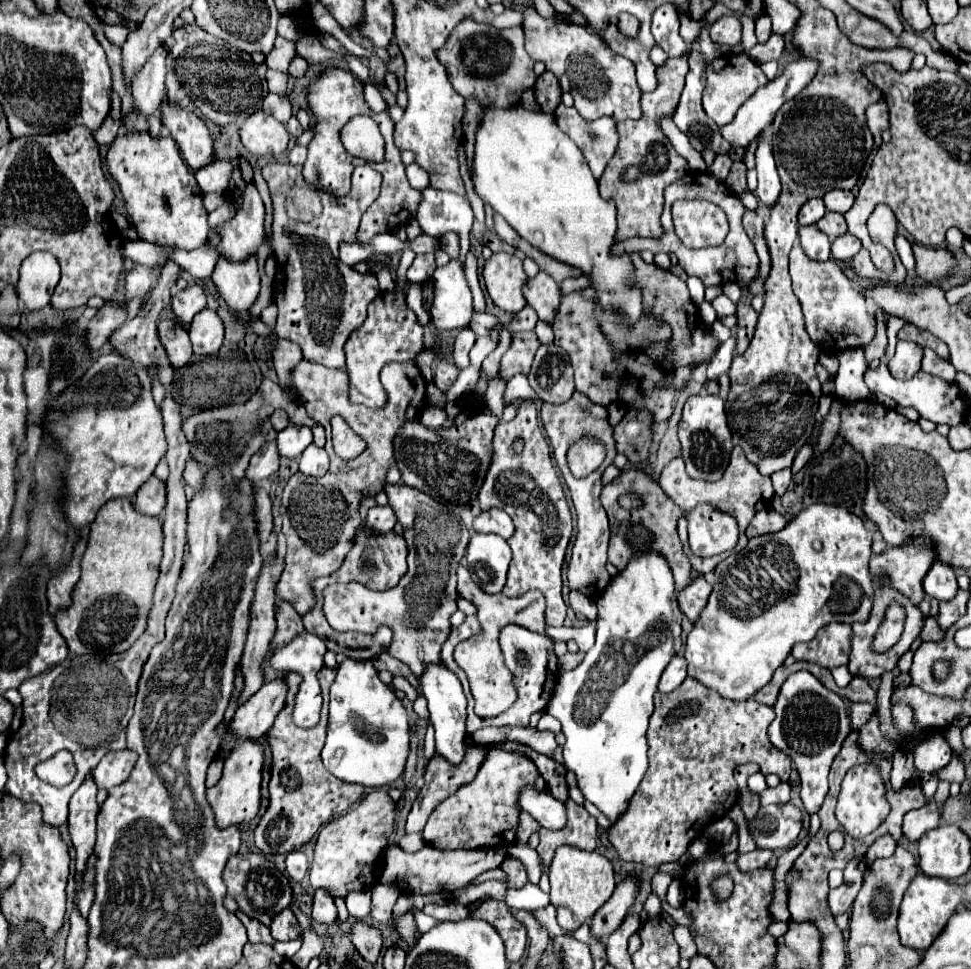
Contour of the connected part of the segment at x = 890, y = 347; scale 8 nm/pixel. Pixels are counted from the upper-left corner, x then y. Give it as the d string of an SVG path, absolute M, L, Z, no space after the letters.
M887 317L887 321L885 321L885 327L887 327L887 349L885 349L885 353L895 353L897 333L903 325L905 325L905 321L899 317Z

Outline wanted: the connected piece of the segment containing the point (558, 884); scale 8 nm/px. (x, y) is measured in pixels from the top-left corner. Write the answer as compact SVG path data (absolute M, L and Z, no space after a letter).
M561 845L555 851L555 857L549 865L549 881L551 903L557 909L557 921L565 931L575 931L579 925L589 921L615 889L611 861L597 851L581 851L573 845Z

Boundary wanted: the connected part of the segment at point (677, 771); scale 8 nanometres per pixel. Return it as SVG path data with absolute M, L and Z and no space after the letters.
M687 677L675 691L667 695L655 693L655 713L651 715L647 729L647 773L637 787L637 793L631 797L627 813L609 829L609 839L615 845L619 857L623 861L651 867L677 861L687 851L691 841L701 837L701 831L705 831L713 821L727 815L729 809L737 803L737 783L733 779L733 771L743 763L757 763L763 775L775 773L781 777L781 781L789 781L791 759L773 747L767 737L767 727L773 719L773 707L761 705L755 699L729 701L691 677Z

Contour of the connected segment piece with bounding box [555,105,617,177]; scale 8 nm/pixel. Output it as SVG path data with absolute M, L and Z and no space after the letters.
M559 105L555 115L561 131L567 133L575 141L575 145L583 151L593 175L601 177L605 165L609 163L617 147L615 121L611 117L585 121L575 107L565 105Z

